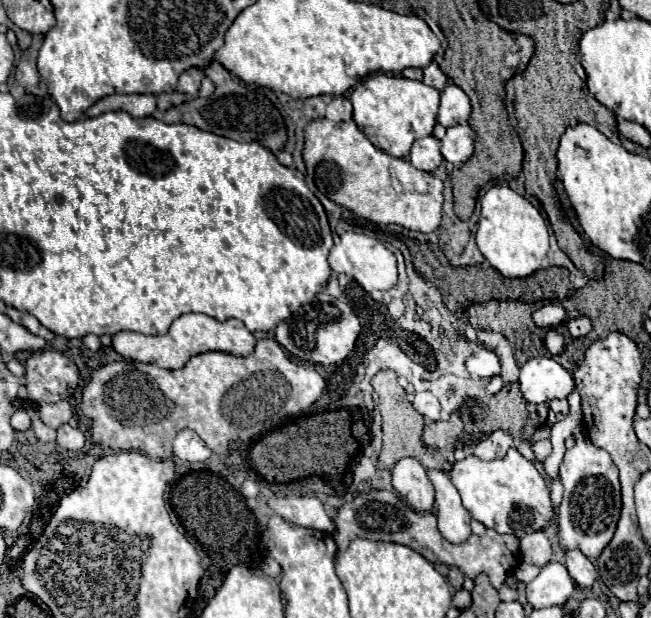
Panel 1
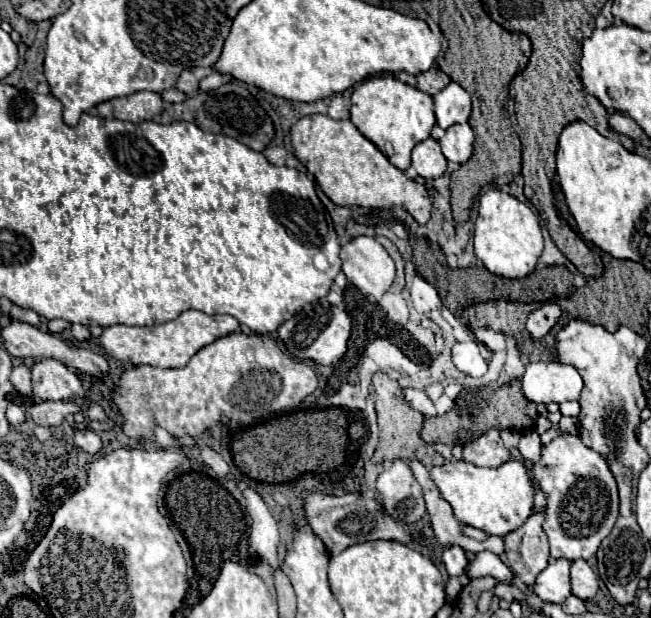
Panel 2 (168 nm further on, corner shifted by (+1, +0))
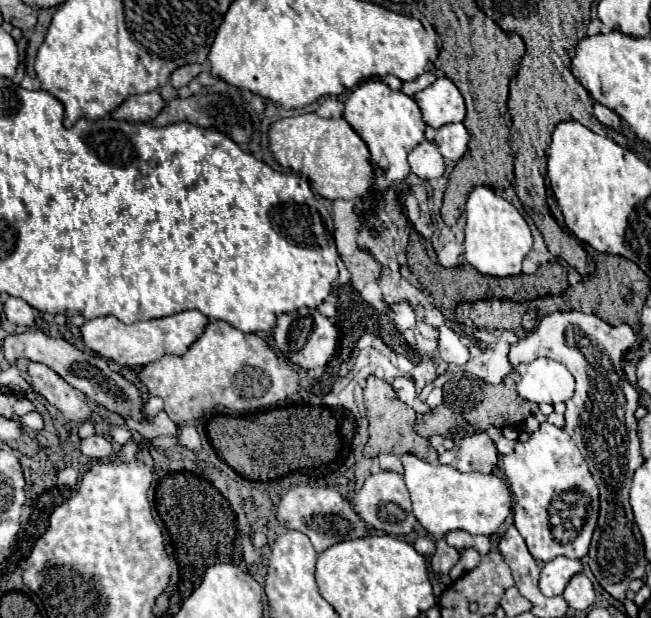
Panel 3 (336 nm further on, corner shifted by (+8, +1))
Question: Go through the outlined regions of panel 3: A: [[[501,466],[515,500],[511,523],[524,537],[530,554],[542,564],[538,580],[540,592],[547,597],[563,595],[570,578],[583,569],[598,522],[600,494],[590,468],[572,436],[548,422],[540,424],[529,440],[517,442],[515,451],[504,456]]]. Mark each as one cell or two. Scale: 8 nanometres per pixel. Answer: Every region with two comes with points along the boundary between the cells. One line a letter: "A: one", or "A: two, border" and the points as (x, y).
A: two, border (583, 561), (565, 555), (558, 555), (542, 564)

